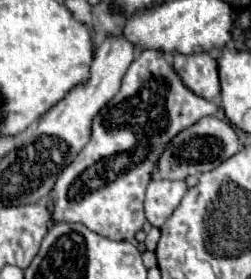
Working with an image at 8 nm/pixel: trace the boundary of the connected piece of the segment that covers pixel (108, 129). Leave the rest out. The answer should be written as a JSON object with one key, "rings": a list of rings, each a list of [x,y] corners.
{"rings":[[[142,49],[140,55],[130,63],[120,91],[114,95],[104,109],[94,117],[90,129],[90,141],[78,153],[78,157],[60,173],[54,189],[46,197],[46,205],[52,211],[52,223],[78,223],[82,221],[90,231],[112,239],[112,241],[134,241],[134,235],[142,229],[144,217],[144,191],[152,181],[152,171],[158,169],[158,161],[166,145],[184,129],[192,127],[196,121],[214,115],[220,109],[218,103],[208,101],[192,93],[174,67],[170,65],[166,53],[156,49]]]}

